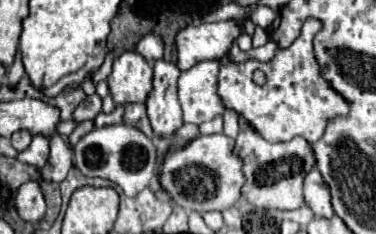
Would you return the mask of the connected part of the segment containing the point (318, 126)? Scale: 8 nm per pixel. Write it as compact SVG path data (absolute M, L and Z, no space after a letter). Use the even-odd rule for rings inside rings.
M308 17L302 25L300 37L288 47L278 49L272 61L260 63L256 59L248 59L244 63L224 63L218 75L218 95L226 109L234 109L240 117L248 121L248 125L258 131L266 141L280 143L290 141L292 137L304 137L314 143L324 135L328 121L336 117L348 115L348 101L324 81L320 73L320 63L314 55L314 35L322 29L320 21ZM256 69L266 73L266 83L256 85L252 75Z

